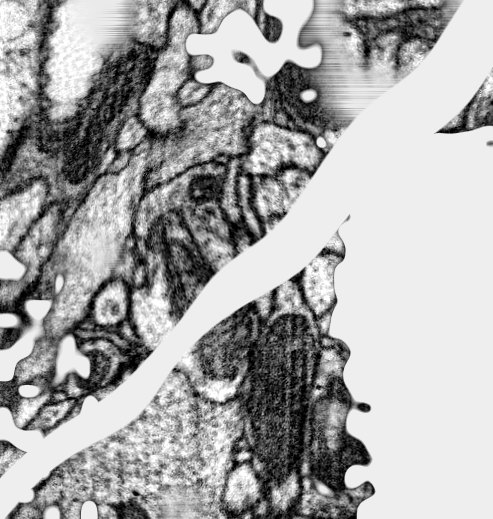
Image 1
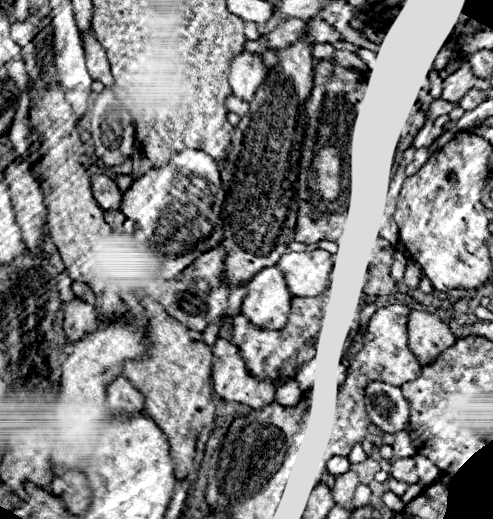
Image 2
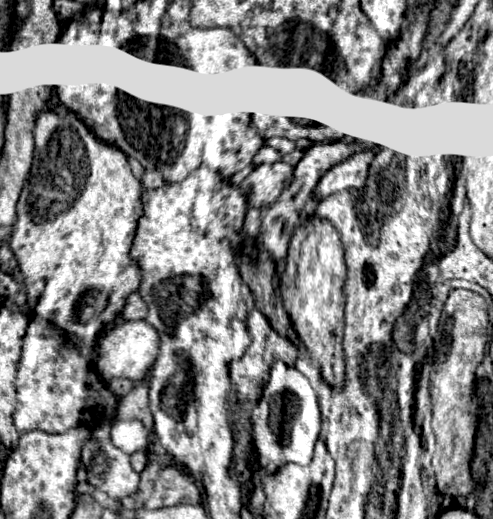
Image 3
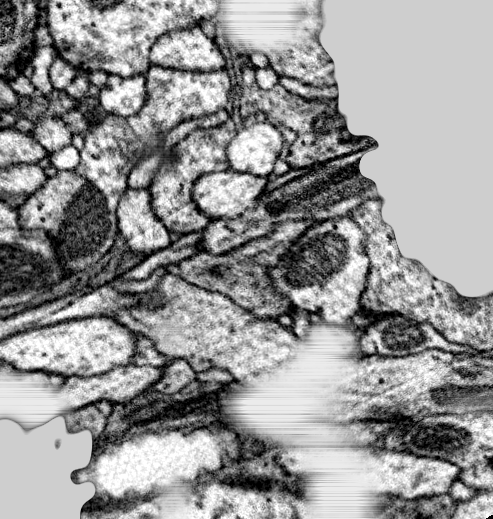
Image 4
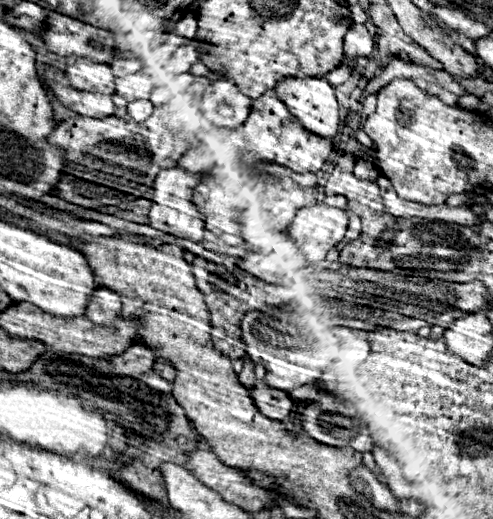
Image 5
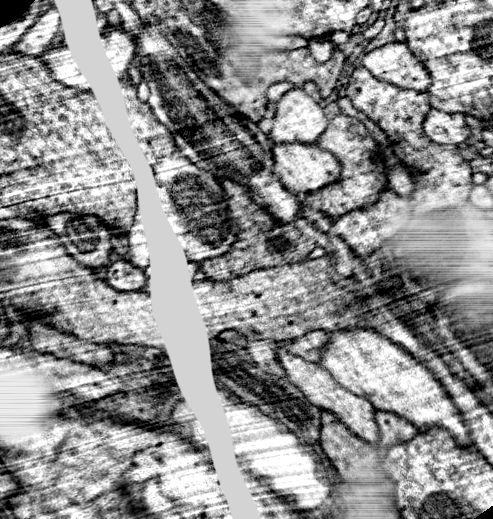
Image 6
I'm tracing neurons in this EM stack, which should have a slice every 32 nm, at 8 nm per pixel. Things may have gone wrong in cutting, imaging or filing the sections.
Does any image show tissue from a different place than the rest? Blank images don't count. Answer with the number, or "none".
3

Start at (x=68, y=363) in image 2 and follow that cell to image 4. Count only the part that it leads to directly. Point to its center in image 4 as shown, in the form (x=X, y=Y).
(x=122, y=384)

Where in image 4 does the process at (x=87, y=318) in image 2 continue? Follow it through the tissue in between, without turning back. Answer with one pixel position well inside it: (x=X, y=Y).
(x=178, y=375)

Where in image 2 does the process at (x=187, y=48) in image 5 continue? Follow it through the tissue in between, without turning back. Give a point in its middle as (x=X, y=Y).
(x=403, y=469)

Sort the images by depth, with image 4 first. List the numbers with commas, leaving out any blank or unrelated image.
4, 6, 5, 1, 2

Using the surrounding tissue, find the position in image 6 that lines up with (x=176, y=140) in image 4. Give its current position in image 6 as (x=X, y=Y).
(x=375, y=139)

